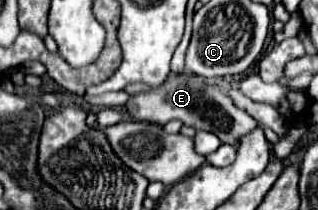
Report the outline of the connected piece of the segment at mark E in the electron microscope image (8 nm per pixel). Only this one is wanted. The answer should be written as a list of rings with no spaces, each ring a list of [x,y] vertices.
[[[172,73],[160,87],[152,89],[150,93],[130,97],[126,111],[136,121],[150,121],[158,125],[166,125],[170,119],[180,119],[184,125],[194,125],[196,129],[218,135],[220,141],[228,145],[238,145],[240,137],[252,133],[252,129],[258,127],[258,121],[252,119],[246,111],[238,109],[218,85],[212,85],[204,77],[196,77],[192,73]]]

